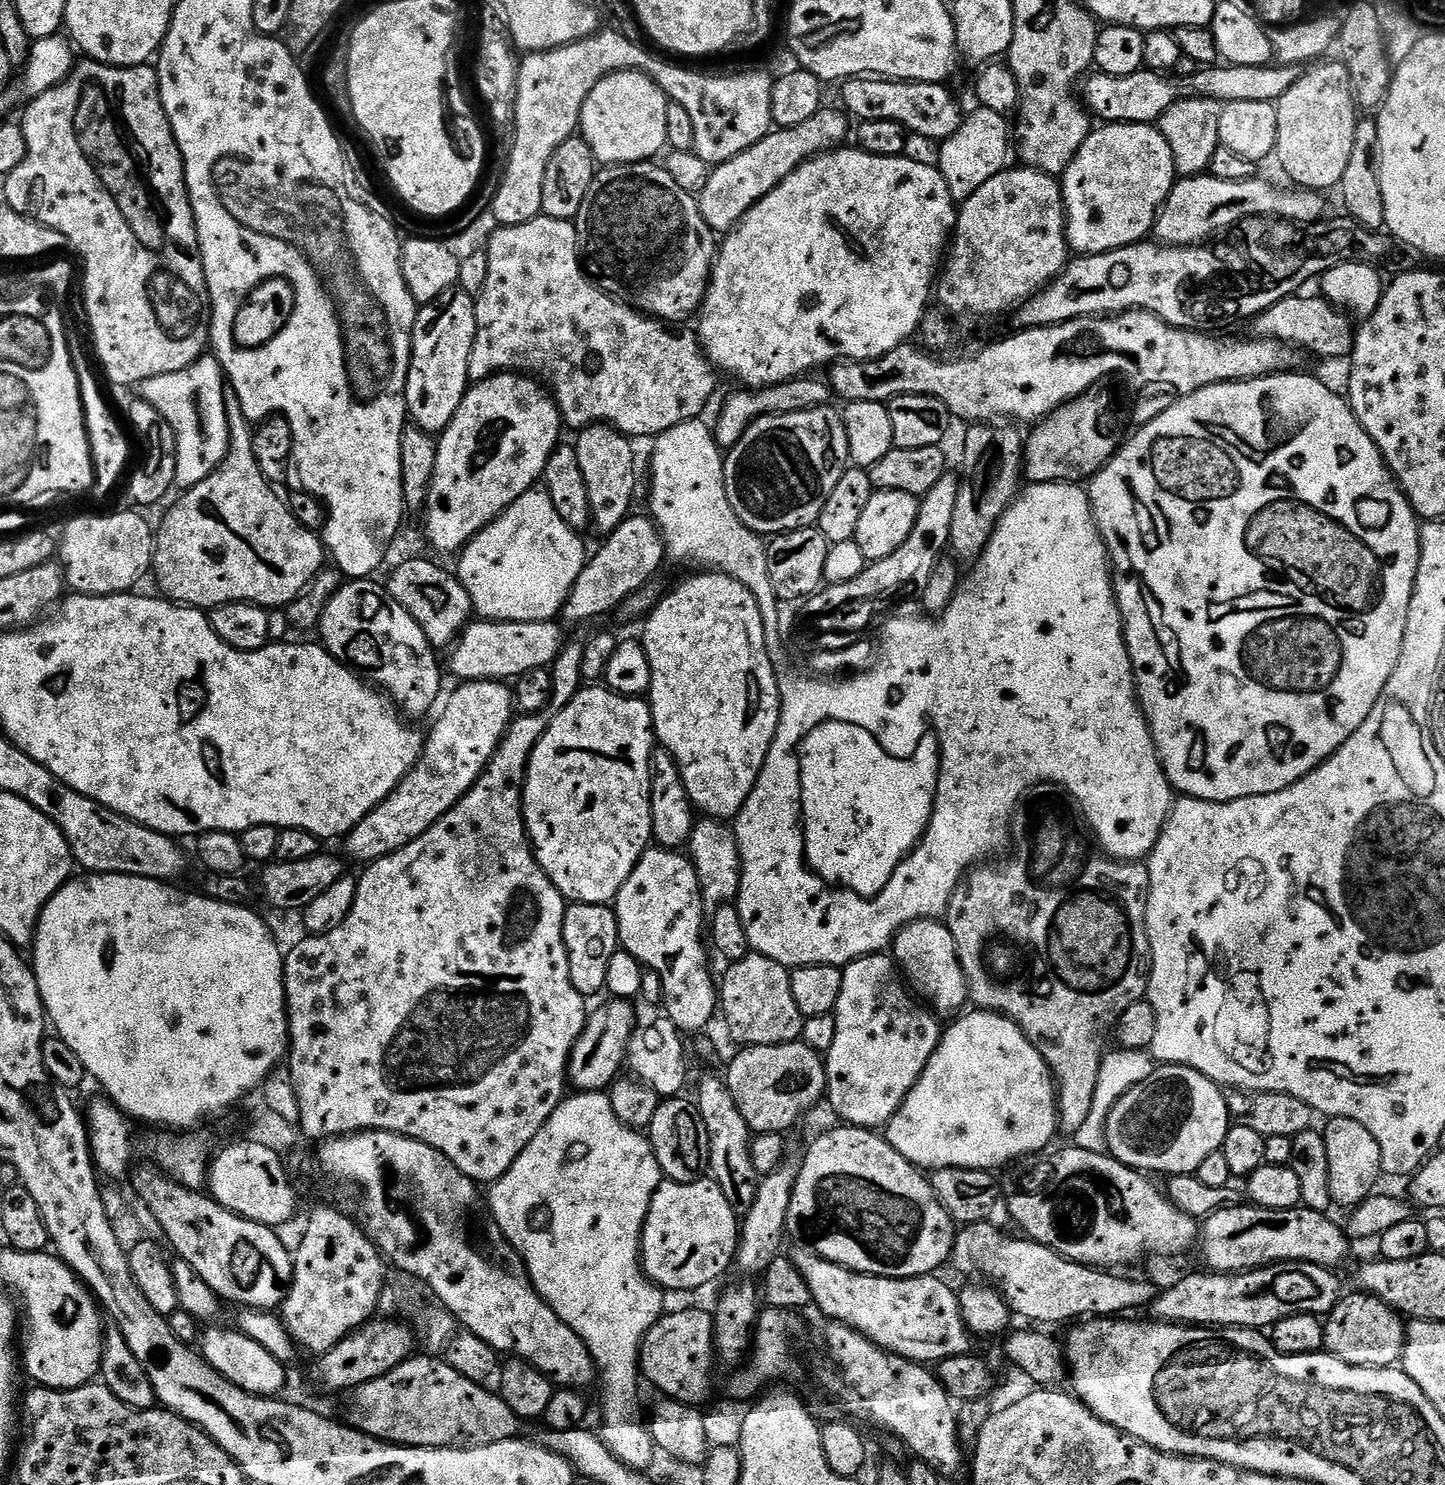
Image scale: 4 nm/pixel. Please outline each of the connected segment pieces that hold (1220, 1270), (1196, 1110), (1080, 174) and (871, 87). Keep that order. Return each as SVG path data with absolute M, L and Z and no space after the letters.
M1303 1206L1286 1210L1244 1207L1223 1208L1203 1221L1198 1252L1200 1248L1208 1263L1205 1265L1217 1274L1239 1274L1281 1262L1317 1264L1332 1270L1348 1256L1349 1237L1341 1225L1339 1228L1331 1220L1331 1215Z
M1160 1064L1146 1082L1138 1082L1118 1098L1104 1123L1104 1143L1107 1155L1137 1172L1161 1172L1164 1178L1190 1176L1205 1158L1223 1149L1229 1127L1221 1085L1193 1068Z
M1113 124L1089 131L1084 145L1062 172L1066 241L1073 253L1093 256L1141 243L1153 231L1157 215L1178 179L1170 146L1159 127L1150 124Z
M853 76L843 81L839 88L840 100L844 103L843 111L857 121L893 120L909 133L917 132L935 142L943 142L949 136L955 136L962 126L960 108L944 84L917 84L914 80Z

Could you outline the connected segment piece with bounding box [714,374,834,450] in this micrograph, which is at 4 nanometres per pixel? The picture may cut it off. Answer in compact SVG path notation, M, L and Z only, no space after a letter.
M801 374L791 380L783 380L765 388L751 390L736 390L732 397L720 408L720 417L714 424L714 437L721 449L727 450L737 444L741 434L751 426L755 420L763 416L781 416L791 412L805 412L810 408L823 409L828 399L833 399L834 393L823 379L811 380L808 374Z

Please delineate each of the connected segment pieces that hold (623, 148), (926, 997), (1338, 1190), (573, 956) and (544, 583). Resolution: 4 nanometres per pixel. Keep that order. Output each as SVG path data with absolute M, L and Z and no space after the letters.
M613 70L604 76L585 96L583 104L580 105L578 132L589 151L601 165L611 166L614 164L639 164L647 161L664 144L664 104L666 97L664 91L649 76L641 72L627 70L619 72Z
M934 919L915 920L914 923L907 924L897 932L890 952L899 971L906 977L911 991L937 1017L955 1017L965 1007L963 1004L969 1003L968 985L964 983L964 971L954 946L954 934L950 934L947 923Z
M1341 1116L1331 1117L1322 1128L1322 1135L1326 1142L1327 1150L1327 1166L1328 1166L1328 1190L1333 1205L1337 1207L1346 1206L1345 1208L1353 1208L1360 1204L1365 1197L1371 1195L1373 1188L1373 1181L1378 1174L1381 1175L1381 1158L1384 1155L1378 1148L1378 1142L1375 1141L1374 1136L1370 1134L1370 1130L1362 1126L1360 1122L1355 1122L1350 1118L1342 1118Z
M569 903L564 910L562 934L564 935L564 949L568 955L568 973L570 974L570 982L574 986L574 990L578 990L580 995L585 998L591 998L595 992L603 993L605 991L606 966L610 962L610 958L618 951L616 915L613 909L603 904Z
M536 491L521 494L509 508L473 536L459 553L460 565L454 568L454 572L466 590L472 611L477 617L510 622L556 620L578 574L582 574L586 563L583 542L576 537L579 535L572 525L554 510L554 502L550 502L547 491Z

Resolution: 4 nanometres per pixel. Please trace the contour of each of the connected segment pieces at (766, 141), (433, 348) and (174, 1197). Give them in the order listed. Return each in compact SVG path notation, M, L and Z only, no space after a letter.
M827 106L821 107L819 111L813 113L800 125L790 128L780 128L769 131L767 136L762 137L754 146L750 146L742 154L730 158L724 164L717 164L707 173L704 183L698 189L700 195L700 216L719 234L727 233L739 223L741 216L748 212L765 194L774 186L778 185L804 161L811 159L815 155L831 150L845 143L850 132L850 120L843 111L835 112Z
M448 288L417 311L412 322L412 357L404 383L404 402L411 423L424 433L439 434L454 418L470 380L468 355L475 336L476 305L463 290Z
M140 1168L134 1172L131 1173L132 1188L152 1211L157 1226L172 1243L175 1255L190 1262L194 1274L198 1274L221 1301L241 1304L239 1307L244 1310L279 1309L292 1283L292 1256L273 1229L235 1216L211 1196L185 1188L159 1171Z

